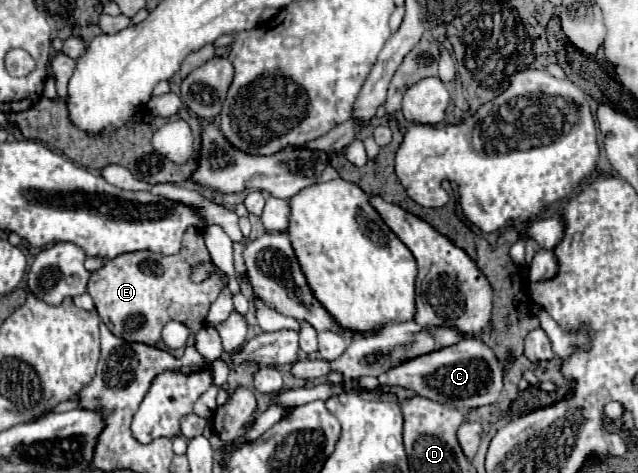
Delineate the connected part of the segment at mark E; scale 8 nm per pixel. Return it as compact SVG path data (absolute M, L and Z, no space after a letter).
M187 230L181 252L173 256L141 250L107 260L99 270L91 274L87 292L93 298L103 324L107 324L107 328L115 336L121 336L127 342L143 342L155 348L167 348L161 340L163 324L167 324L169 320L185 324L191 330L191 338L187 338L187 344L183 348L171 350L171 354L179 356L185 352L187 346L193 346L193 336L205 326L209 306L215 302L221 290L221 282L215 276L207 278L201 284L189 280L193 260L209 260L209 252L199 230Z

